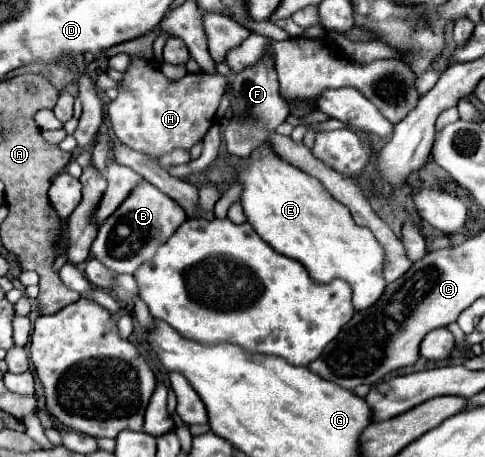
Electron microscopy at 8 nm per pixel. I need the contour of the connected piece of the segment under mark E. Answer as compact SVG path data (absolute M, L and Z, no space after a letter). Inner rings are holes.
M267 144L259 146L259 152L261 158L251 160L245 172L237 172L225 160L213 164L207 170L209 182L217 186L229 186L235 180L241 182L241 204L247 212L247 220L267 244L283 256L303 262L315 282L327 284L335 278L345 280L353 290L355 312L375 304L387 286L383 280L385 252L375 236L367 228L357 226L349 210L335 202L319 180L279 160Z

